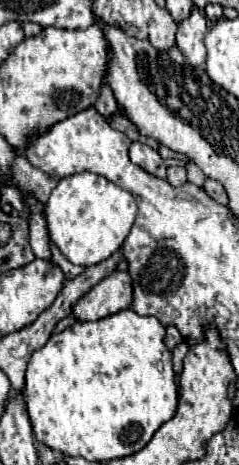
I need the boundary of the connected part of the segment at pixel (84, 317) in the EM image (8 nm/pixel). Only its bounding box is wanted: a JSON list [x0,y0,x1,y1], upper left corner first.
[73,271,133,321]

